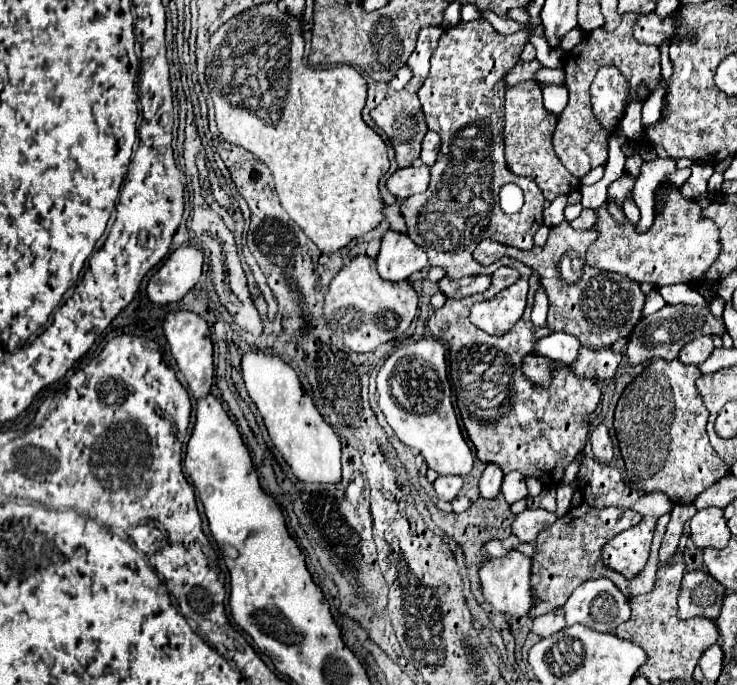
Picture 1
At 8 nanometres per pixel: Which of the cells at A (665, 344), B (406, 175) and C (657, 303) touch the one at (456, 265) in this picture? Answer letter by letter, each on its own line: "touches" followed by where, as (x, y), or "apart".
A: apart
B: touches (424, 190)
C: apart

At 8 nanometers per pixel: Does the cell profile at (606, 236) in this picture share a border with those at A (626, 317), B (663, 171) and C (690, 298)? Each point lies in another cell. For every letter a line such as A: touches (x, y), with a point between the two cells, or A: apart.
A: touches (605, 270)
B: touches (648, 228)
C: touches (676, 283)

